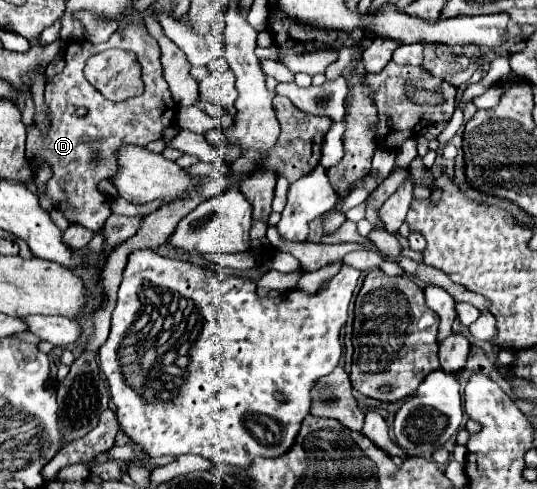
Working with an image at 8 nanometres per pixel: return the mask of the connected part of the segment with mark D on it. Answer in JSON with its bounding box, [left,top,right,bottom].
[24,25,176,231]

